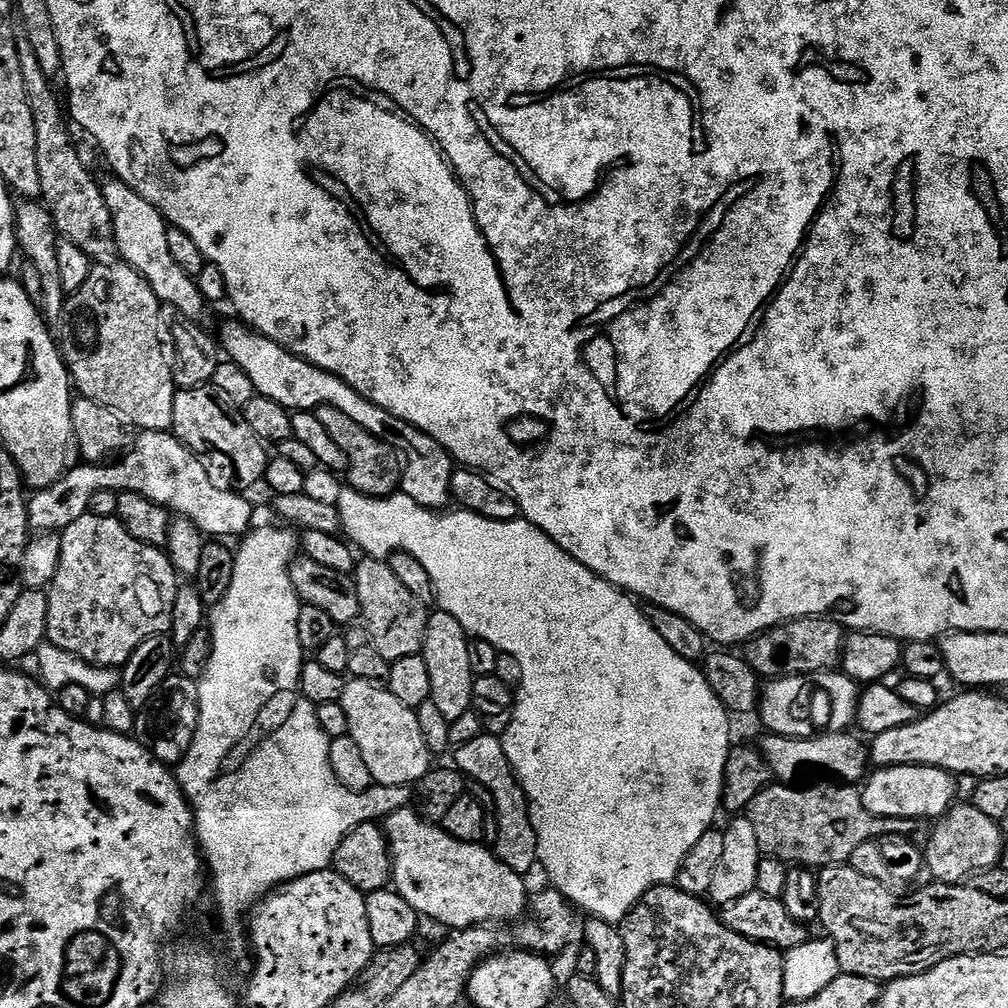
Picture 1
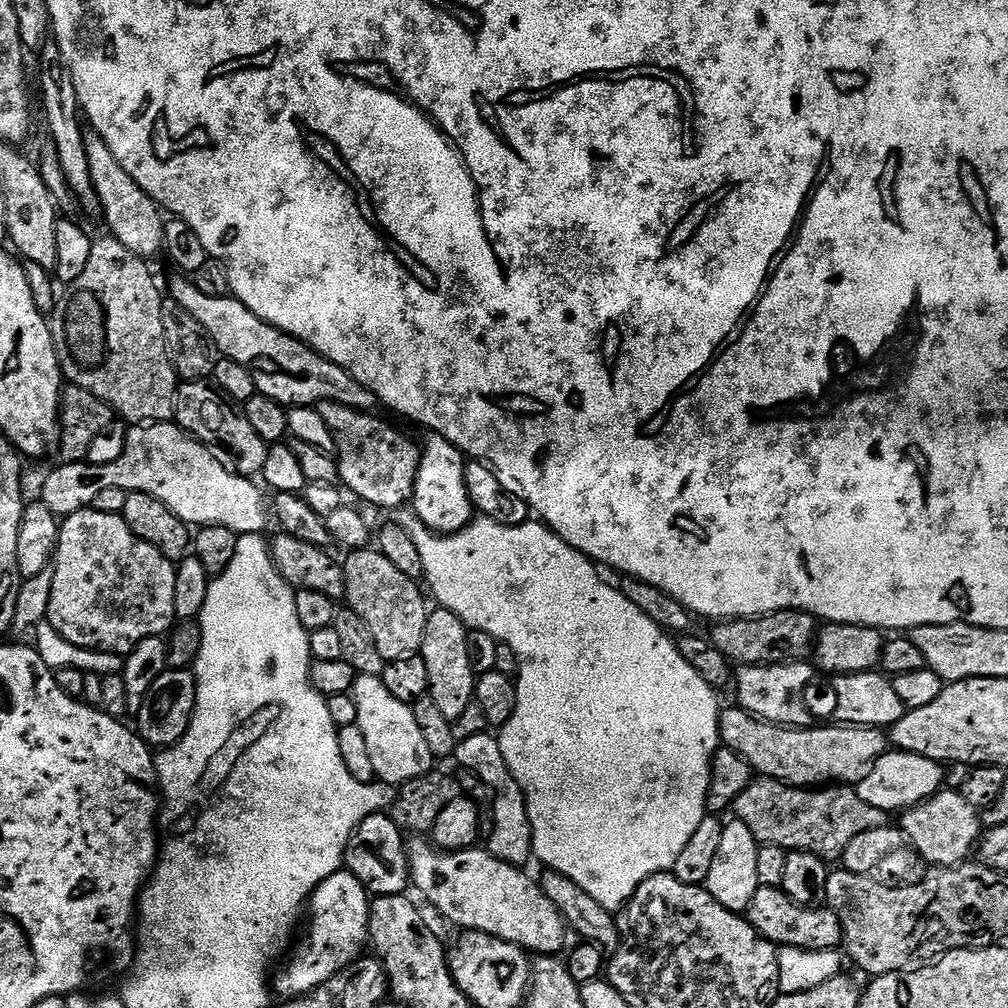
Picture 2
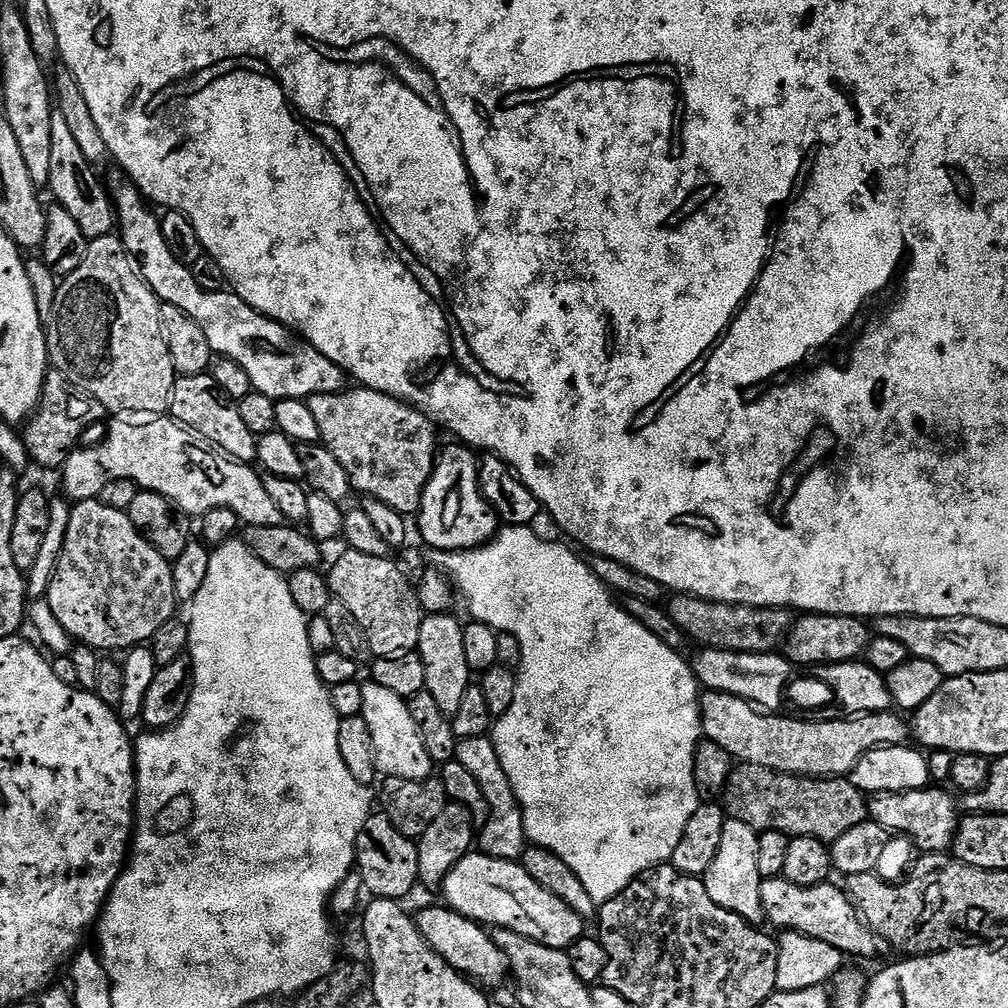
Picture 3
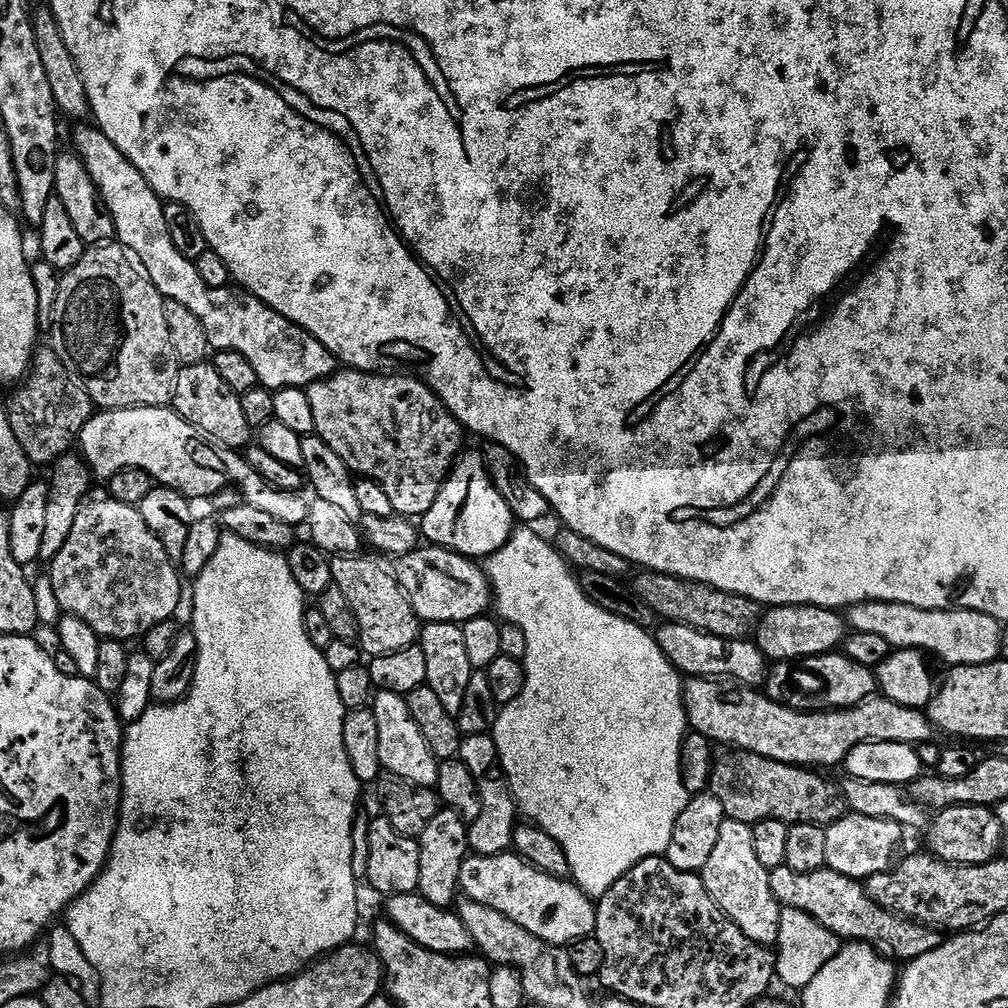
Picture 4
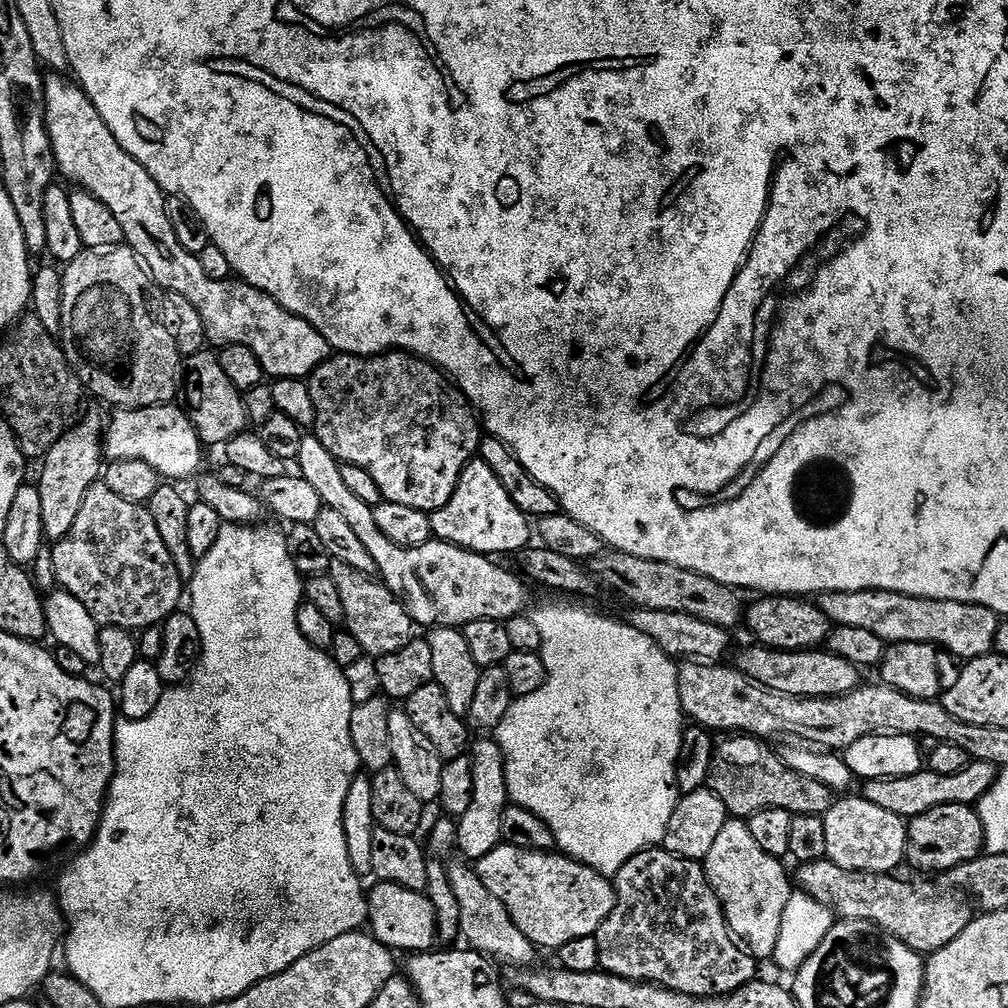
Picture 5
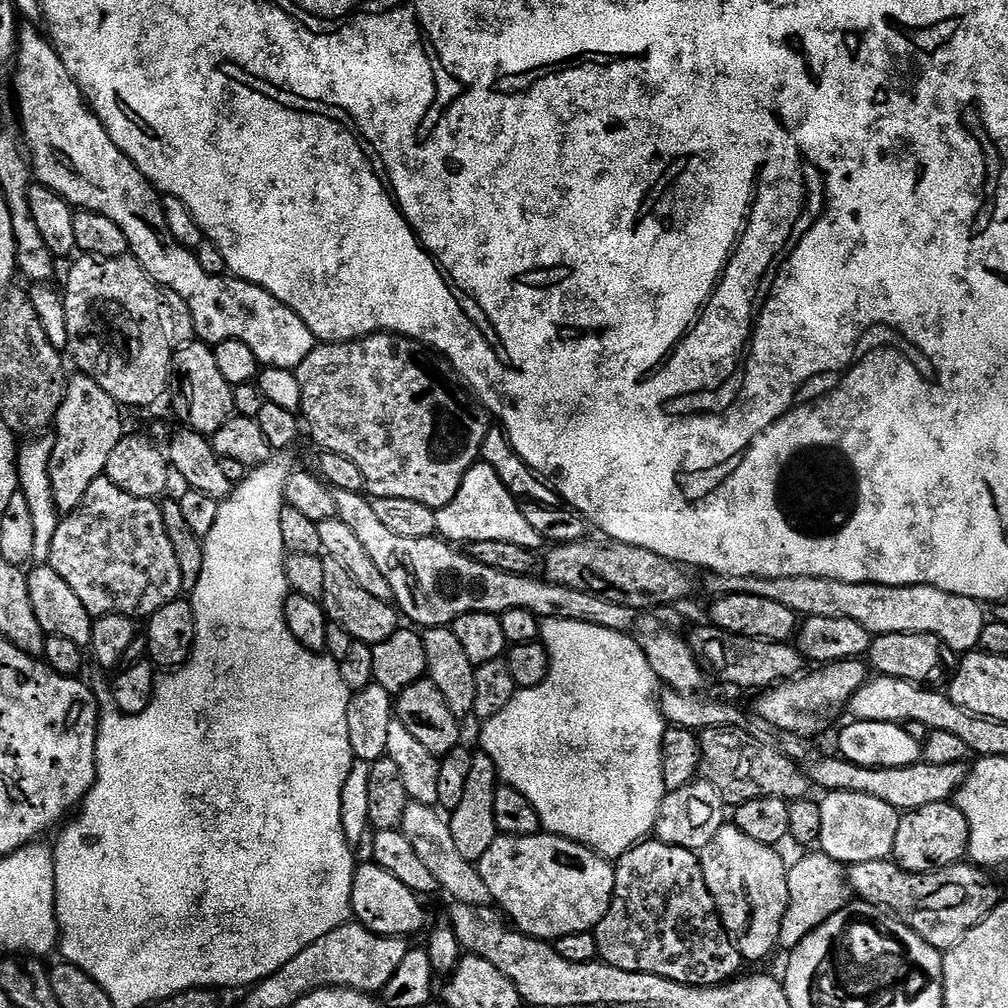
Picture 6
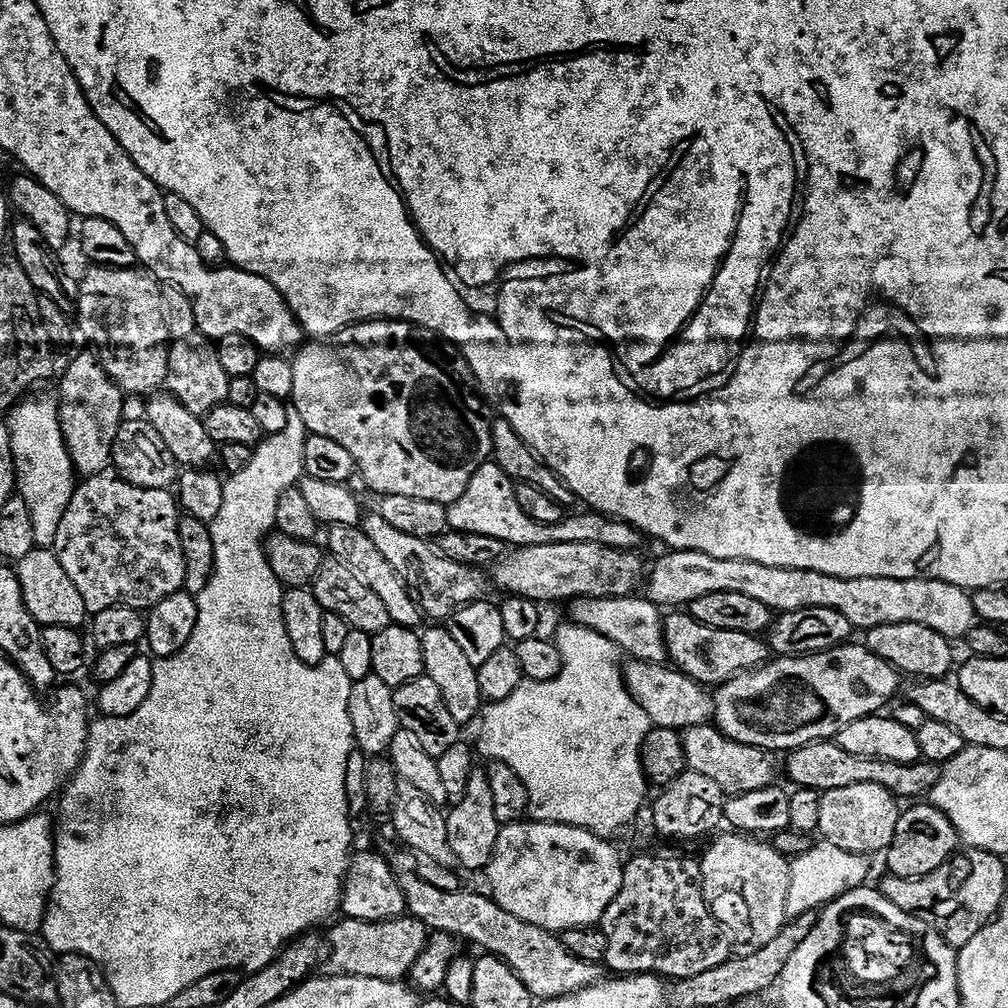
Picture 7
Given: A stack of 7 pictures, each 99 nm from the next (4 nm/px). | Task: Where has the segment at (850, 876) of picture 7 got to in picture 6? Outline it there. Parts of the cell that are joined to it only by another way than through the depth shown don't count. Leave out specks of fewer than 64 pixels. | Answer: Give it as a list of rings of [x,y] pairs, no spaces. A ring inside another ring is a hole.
[[[812,850],[796,865],[788,868],[788,909],[782,918],[779,947],[785,950],[797,948],[811,932],[818,930],[822,922],[826,922],[846,903],[846,868],[845,865],[831,860],[819,850]]]

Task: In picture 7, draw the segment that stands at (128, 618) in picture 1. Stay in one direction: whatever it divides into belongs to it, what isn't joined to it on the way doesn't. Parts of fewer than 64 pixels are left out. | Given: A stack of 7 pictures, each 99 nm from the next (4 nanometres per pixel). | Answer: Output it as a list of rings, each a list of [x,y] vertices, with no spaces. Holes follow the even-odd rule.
[[[105,470],[96,476],[81,479],[75,485],[70,506],[62,514],[54,551],[62,570],[82,594],[82,602],[90,614],[110,606],[130,606],[150,610],[162,598],[181,591],[186,578],[186,558],[182,554],[182,538],[178,538],[182,509],[169,489],[139,488]]]

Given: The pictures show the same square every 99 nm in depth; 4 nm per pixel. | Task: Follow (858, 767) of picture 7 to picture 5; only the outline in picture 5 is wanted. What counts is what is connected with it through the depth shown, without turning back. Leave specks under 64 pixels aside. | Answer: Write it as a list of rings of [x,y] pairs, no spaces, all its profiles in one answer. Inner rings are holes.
[[[971,760],[966,770],[958,770],[958,774],[934,774],[921,770],[918,774],[910,774],[906,778],[890,778],[889,780],[863,781],[862,795],[864,799],[874,802],[874,806],[882,806],[882,810],[890,810],[890,814],[898,814],[911,818],[918,814],[926,814],[926,810],[934,810],[934,806],[950,806],[951,804],[979,804],[980,799],[994,786],[998,769],[996,765],[981,760]]]

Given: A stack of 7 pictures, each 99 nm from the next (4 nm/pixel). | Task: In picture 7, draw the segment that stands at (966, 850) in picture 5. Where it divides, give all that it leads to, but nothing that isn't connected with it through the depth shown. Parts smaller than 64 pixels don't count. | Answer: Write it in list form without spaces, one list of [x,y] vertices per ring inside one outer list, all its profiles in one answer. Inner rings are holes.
[[[916,802],[913,808],[905,807],[898,818],[898,830],[894,830],[894,842],[886,849],[887,871],[898,878],[913,880],[922,878],[954,855],[960,844],[960,836],[954,830],[950,818],[942,814],[930,802]]]

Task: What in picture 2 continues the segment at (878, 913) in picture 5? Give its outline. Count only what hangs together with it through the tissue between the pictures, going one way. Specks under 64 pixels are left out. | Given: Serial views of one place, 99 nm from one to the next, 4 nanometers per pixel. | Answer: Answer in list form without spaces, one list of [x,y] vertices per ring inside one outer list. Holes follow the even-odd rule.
[[[760,887],[754,894],[746,913],[746,919],[753,930],[764,940],[780,948],[801,948],[802,950],[836,950],[841,947],[844,931],[840,925],[838,914],[827,906],[813,906],[807,908],[794,902],[784,893],[783,888]]]

